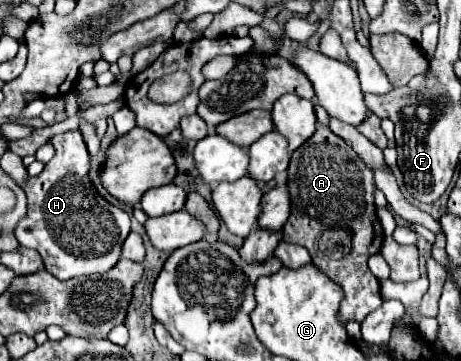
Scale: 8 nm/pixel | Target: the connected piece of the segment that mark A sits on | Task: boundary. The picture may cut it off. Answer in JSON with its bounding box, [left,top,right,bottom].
[281,123,383,323]

